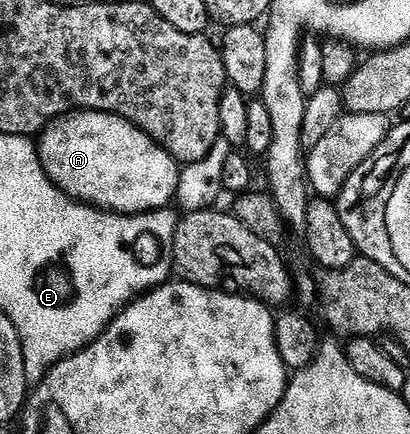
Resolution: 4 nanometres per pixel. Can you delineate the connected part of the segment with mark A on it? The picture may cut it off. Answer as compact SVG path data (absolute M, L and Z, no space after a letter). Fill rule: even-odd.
M77 111L52 122L38 137L40 162L60 190L85 205L121 215L151 213L171 206L181 166L141 129L113 113Z

